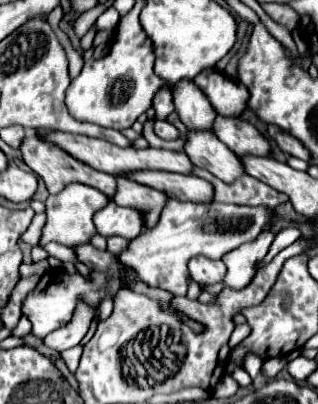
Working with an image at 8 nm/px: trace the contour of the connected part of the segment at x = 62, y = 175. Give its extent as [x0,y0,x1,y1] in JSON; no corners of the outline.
[19,135,115,197]

